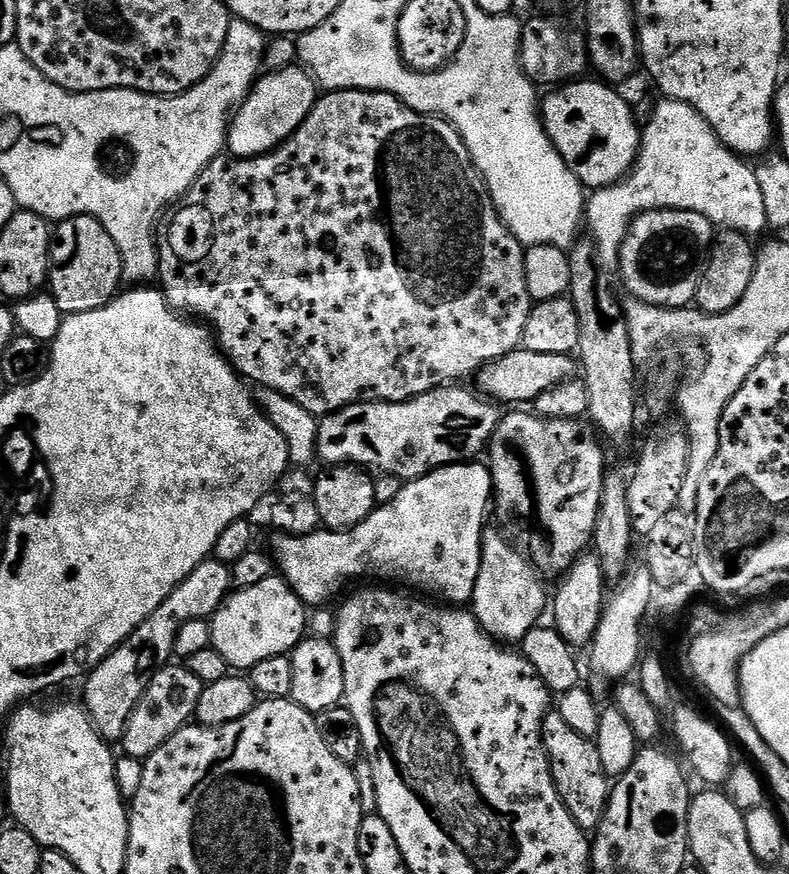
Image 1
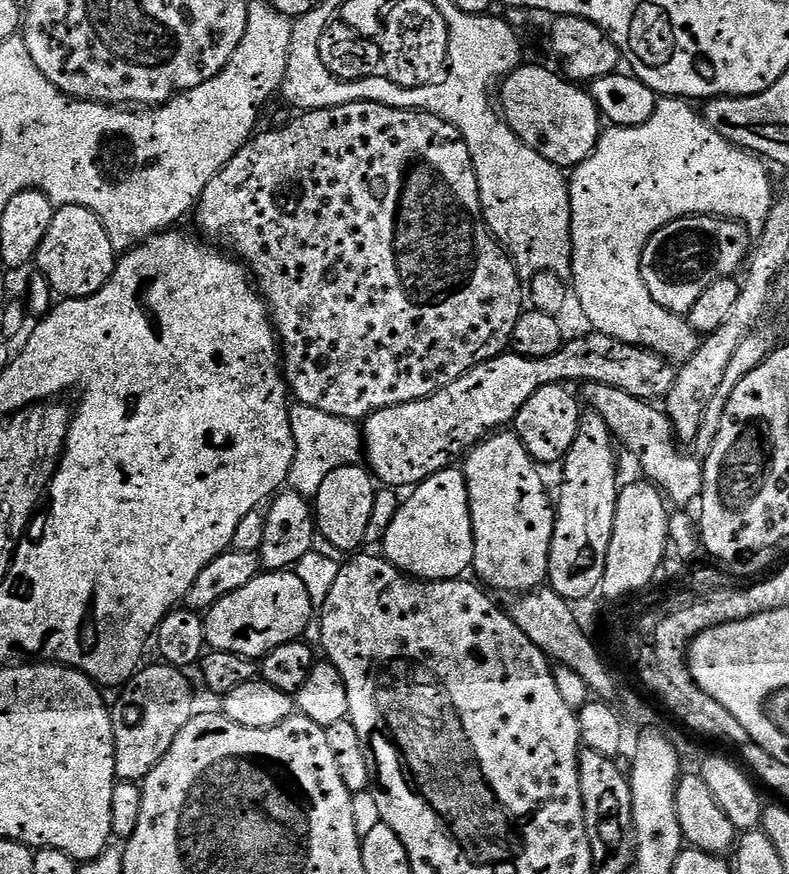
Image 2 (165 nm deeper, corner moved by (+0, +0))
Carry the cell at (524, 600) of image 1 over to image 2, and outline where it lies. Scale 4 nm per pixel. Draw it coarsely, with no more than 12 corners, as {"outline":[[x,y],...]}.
{"outline":[[512,430],[468,453],[474,572],[548,579],[556,510]]}

